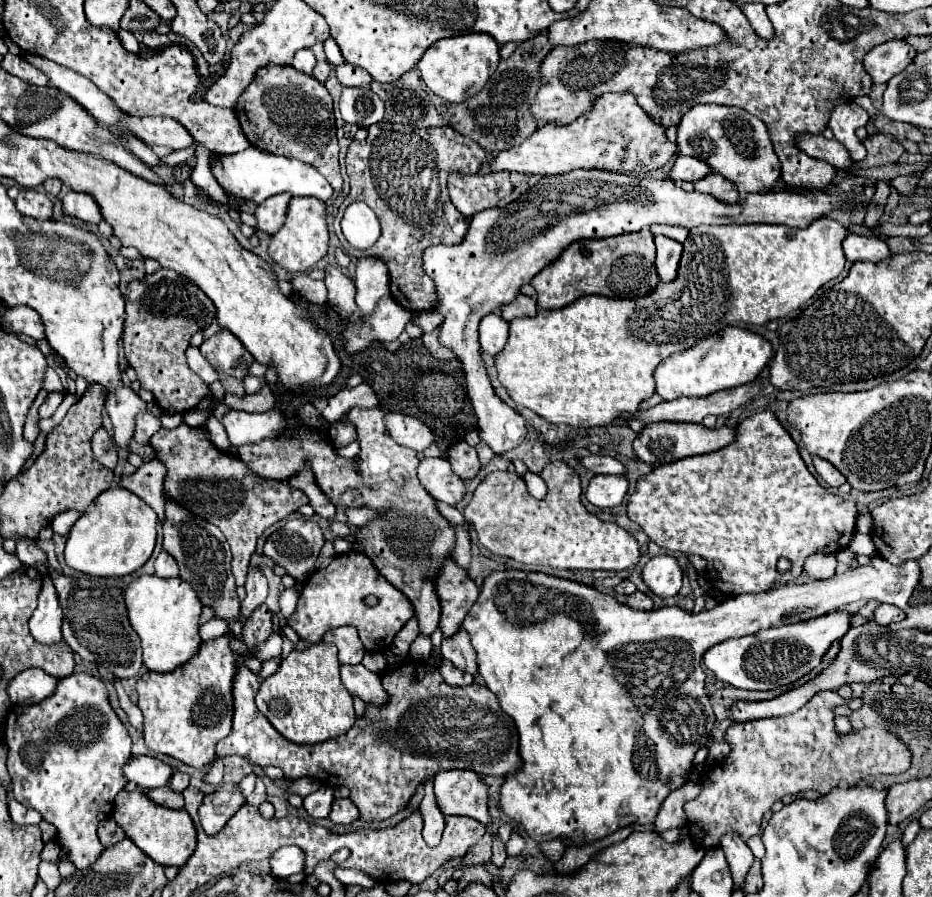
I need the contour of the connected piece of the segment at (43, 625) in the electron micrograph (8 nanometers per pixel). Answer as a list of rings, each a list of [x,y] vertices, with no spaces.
[[[44,577],[42,591],[38,597],[38,607],[30,619],[30,633],[38,643],[54,645],[62,641],[62,609],[58,603],[58,593],[50,577]]]

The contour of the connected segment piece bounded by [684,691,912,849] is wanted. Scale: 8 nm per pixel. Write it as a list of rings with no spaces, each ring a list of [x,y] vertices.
[[[824,691],[814,695],[802,709],[798,709],[792,715],[784,717],[770,717],[770,719],[756,719],[746,723],[734,723],[726,731],[726,741],[732,745],[732,751],[726,759],[718,763],[712,771],[704,775],[704,789],[702,793],[684,803],[684,813],[688,819],[688,831],[690,837],[698,847],[710,849],[720,847],[720,837],[728,831],[738,833],[744,841],[748,841],[752,835],[760,831],[760,823],[766,811],[780,801],[784,795],[796,795],[804,789],[816,789],[820,795],[826,795],[834,787],[852,787],[860,779],[868,775],[898,775],[904,773],[910,767],[912,753],[908,745],[892,735],[888,729],[872,727],[872,729],[860,729],[852,731],[848,735],[838,735],[834,729],[834,705],[844,705],[846,701],[836,691]]]

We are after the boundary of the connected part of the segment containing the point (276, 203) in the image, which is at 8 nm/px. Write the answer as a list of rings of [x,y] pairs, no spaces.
[[[280,193],[278,197],[268,197],[264,203],[260,203],[254,213],[258,221],[258,231],[274,235],[284,225],[290,199],[290,193]]]

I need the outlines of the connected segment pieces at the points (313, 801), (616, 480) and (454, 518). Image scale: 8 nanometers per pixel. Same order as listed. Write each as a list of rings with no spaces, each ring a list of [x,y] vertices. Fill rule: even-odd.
[[[320,787],[318,791],[314,791],[312,795],[304,797],[304,809],[310,817],[314,819],[324,819],[330,815],[330,809],[332,809],[332,801],[334,801],[334,795],[332,795],[332,789],[330,787]]]
[[[594,475],[586,489],[586,499],[596,507],[618,507],[628,491],[628,481],[622,475]]]
[[[436,503],[438,505],[438,511],[452,523],[452,525],[466,525],[466,519],[464,515],[456,509],[456,507],[450,507],[446,503]]]

